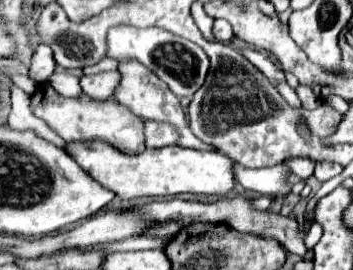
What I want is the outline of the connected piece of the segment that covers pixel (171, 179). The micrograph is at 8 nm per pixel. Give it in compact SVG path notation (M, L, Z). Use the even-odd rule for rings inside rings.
M105 141L91 143L71 143L67 153L77 159L77 163L103 187L117 193L121 199L141 199L141 197L173 197L181 193L191 195L231 195L235 191L233 159L219 151L195 151L181 147L145 149L141 155L117 153L115 147Z

